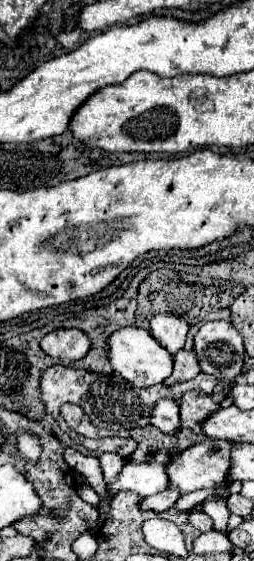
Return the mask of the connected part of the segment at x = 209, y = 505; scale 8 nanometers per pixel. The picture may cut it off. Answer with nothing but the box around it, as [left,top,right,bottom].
[203,495,231,532]

